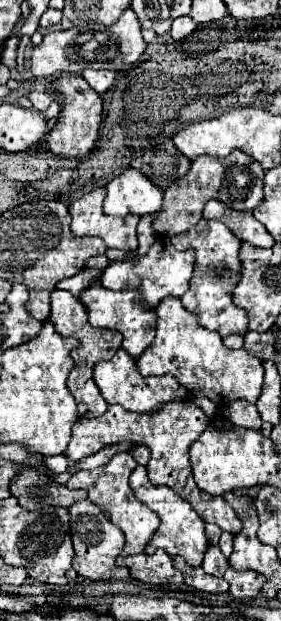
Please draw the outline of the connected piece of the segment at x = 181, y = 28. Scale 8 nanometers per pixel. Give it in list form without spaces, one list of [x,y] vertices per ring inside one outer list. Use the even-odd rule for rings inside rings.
[[[181,16],[181,18],[173,20],[173,24],[171,24],[171,38],[173,38],[173,40],[183,40],[183,38],[189,36],[195,28],[197,28],[197,24],[195,24],[189,16]]]

